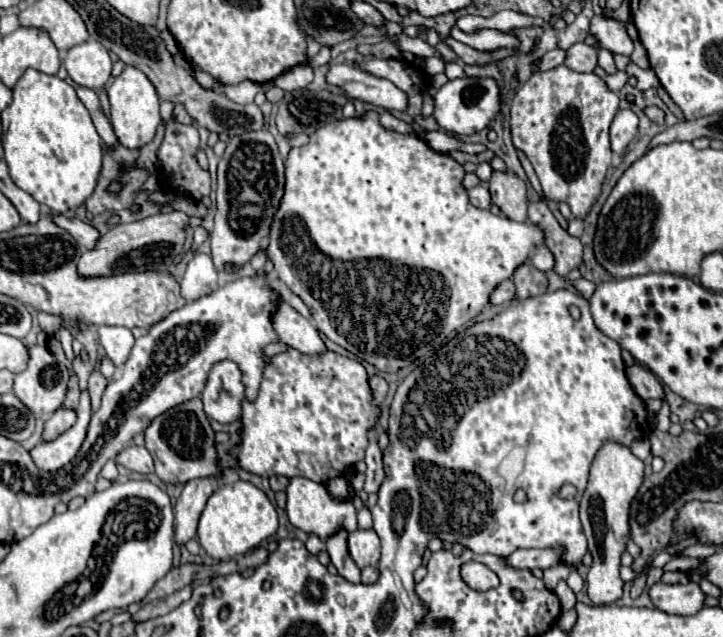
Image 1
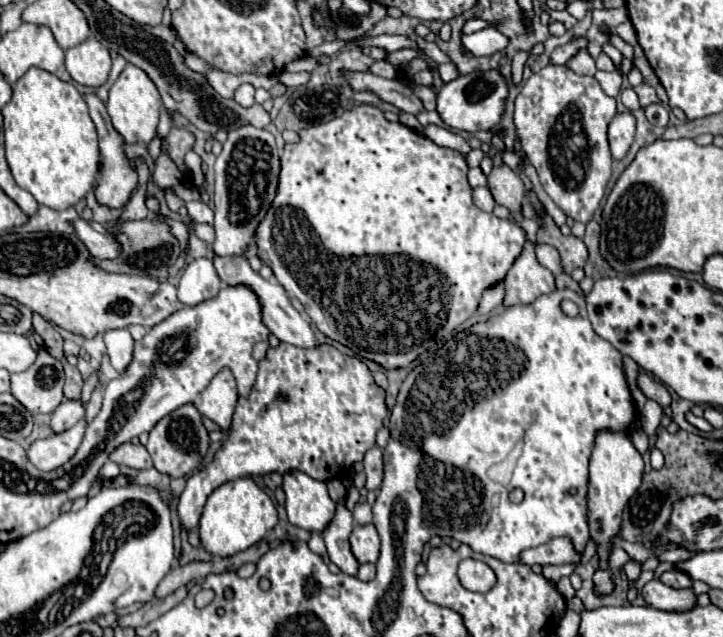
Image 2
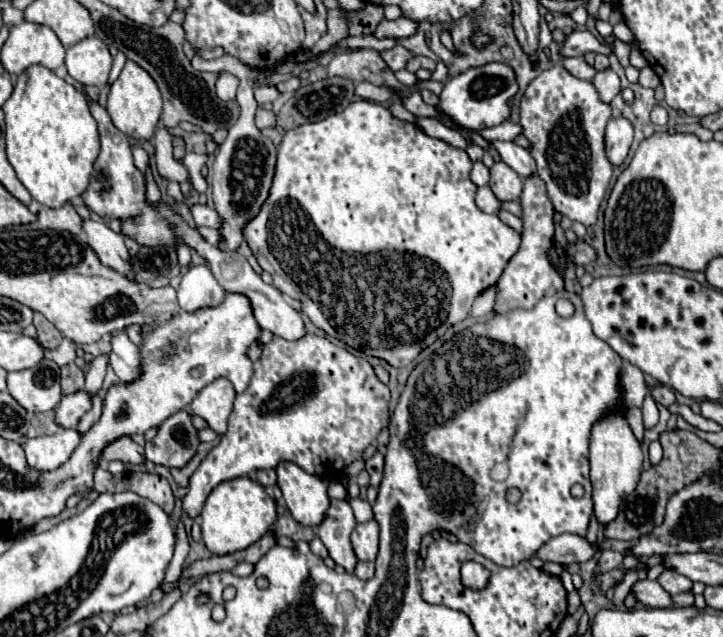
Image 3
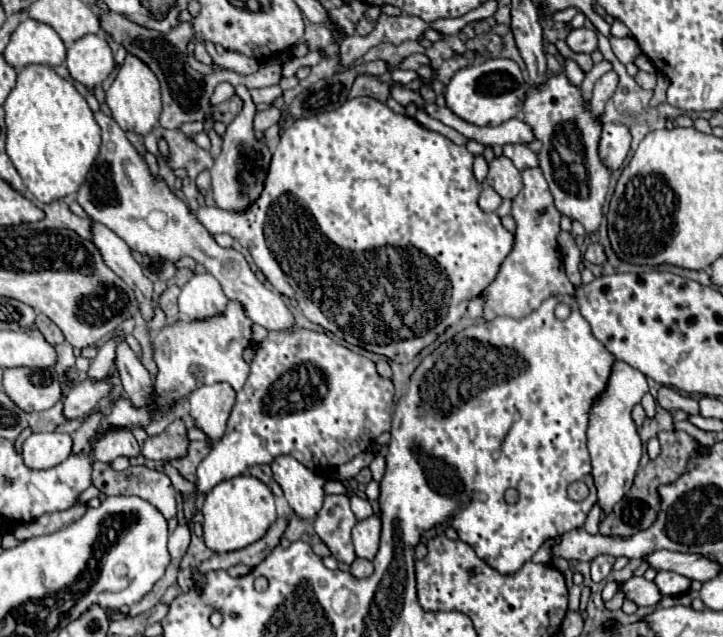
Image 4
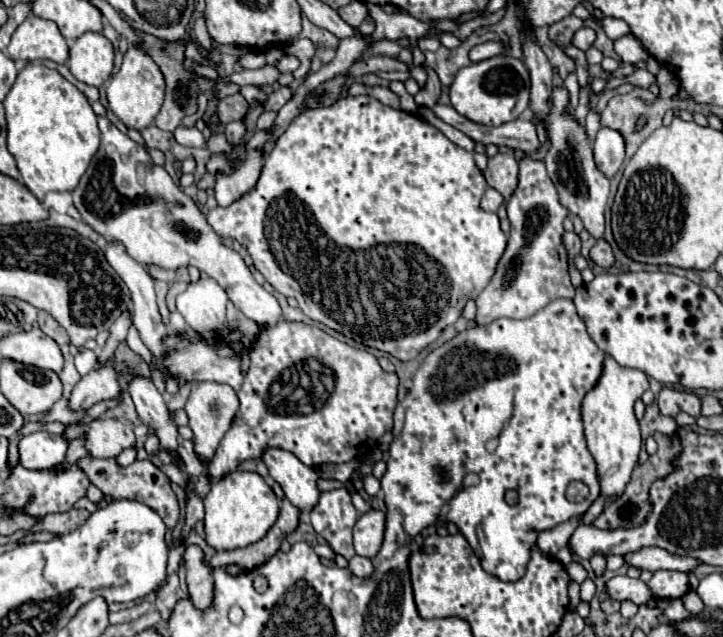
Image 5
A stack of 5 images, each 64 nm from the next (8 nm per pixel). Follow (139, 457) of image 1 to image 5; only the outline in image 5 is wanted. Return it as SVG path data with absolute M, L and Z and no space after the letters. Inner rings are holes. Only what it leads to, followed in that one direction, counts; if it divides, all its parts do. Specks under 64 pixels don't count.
M92 420L88 424L68 424L62 432L68 442L84 440L84 448L94 458L112 458L136 444L132 424L126 420Z

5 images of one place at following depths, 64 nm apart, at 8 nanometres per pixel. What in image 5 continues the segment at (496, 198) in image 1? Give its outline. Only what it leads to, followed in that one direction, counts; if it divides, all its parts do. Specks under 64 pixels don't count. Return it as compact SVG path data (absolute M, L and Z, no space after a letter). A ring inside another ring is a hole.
M496 154L488 158L486 166L486 182L496 188L504 198L510 198L514 188L518 186L518 160L512 154Z

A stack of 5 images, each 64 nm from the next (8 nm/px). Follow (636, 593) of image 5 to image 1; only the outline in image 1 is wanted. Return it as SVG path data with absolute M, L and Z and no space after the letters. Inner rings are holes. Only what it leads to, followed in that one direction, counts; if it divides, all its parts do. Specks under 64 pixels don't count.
M656 582L648 588L652 604L668 614L692 616L704 606L704 592L696 582L688 584L664 584Z

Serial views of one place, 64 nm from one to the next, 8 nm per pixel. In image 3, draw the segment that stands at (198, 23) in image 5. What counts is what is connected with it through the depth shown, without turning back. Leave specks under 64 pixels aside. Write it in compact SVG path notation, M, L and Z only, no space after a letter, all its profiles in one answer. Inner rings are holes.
M224 54L219 59L205 60L195 55L191 64L195 70L200 72L221 72L227 71L234 74L239 80L238 94L236 100L242 108L238 122L228 130L226 140L220 144L220 150L214 158L214 176L212 176L212 188L214 188L214 204L216 210L222 218L222 236L224 242L220 244L222 250L236 250L238 244L244 240L242 234L242 226L254 218L262 206L262 202L268 198L268 190L272 184L272 176L274 176L274 164L276 164L276 156L270 156L274 152L274 144L270 140L266 140L260 130L254 126L254 112L258 108L256 100L254 100L254 90L252 90L251 80L257 74L258 70L252 68L236 57Z

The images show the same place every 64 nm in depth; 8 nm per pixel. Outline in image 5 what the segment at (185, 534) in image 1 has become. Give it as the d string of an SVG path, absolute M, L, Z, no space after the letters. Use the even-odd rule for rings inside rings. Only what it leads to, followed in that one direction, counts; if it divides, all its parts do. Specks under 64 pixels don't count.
M280 320L276 326L262 328L256 342L252 344L250 370L238 392L240 408L236 412L232 428L226 432L214 458L206 466L206 472L214 478L222 478L224 474L236 470L240 462L248 458L260 458L266 446L284 448L312 468L320 466L322 462L350 462L352 450L354 458L364 458L376 448L382 434L392 430L396 396L398 376L384 372L376 356L372 356L370 352L340 342L318 326Z

